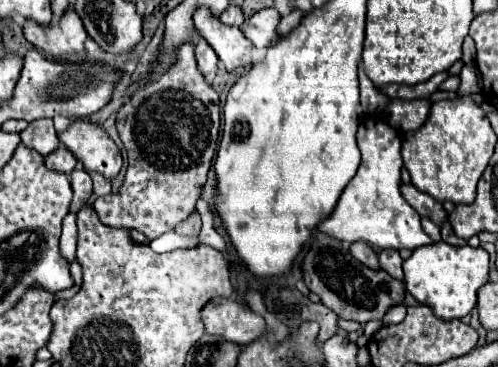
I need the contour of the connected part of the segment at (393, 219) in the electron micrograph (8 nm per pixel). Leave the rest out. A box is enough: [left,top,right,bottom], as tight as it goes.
[319,115,431,249]

